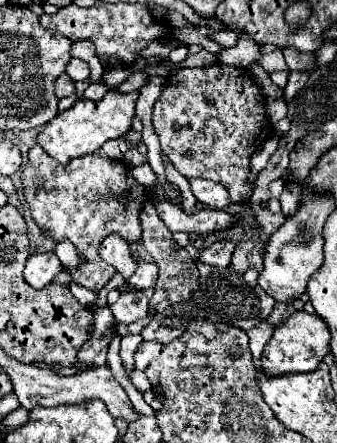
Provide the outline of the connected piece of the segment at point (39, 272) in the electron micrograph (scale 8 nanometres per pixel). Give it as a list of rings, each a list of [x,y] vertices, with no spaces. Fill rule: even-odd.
[[[32,253],[24,267],[24,279],[34,289],[44,289],[62,271],[62,263],[54,253]]]

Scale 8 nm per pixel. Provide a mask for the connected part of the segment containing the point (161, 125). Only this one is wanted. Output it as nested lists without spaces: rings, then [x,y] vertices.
[[[212,63],[206,67],[180,67],[168,79],[162,95],[154,103],[152,127],[160,139],[164,155],[184,177],[210,179],[225,186],[232,203],[241,204],[251,195],[255,184],[247,182],[251,176],[250,159],[271,133],[271,122],[266,115],[265,97],[250,77],[248,69],[232,67],[224,63]]]

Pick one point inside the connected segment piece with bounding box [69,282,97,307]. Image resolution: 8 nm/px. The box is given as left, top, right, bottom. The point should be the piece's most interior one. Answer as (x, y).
(86, 297)

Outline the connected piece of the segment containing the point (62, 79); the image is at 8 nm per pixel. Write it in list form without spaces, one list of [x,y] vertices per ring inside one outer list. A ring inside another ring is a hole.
[[[62,73],[62,75],[54,81],[54,93],[56,93],[58,99],[74,95],[74,81],[72,81],[66,73]]]

